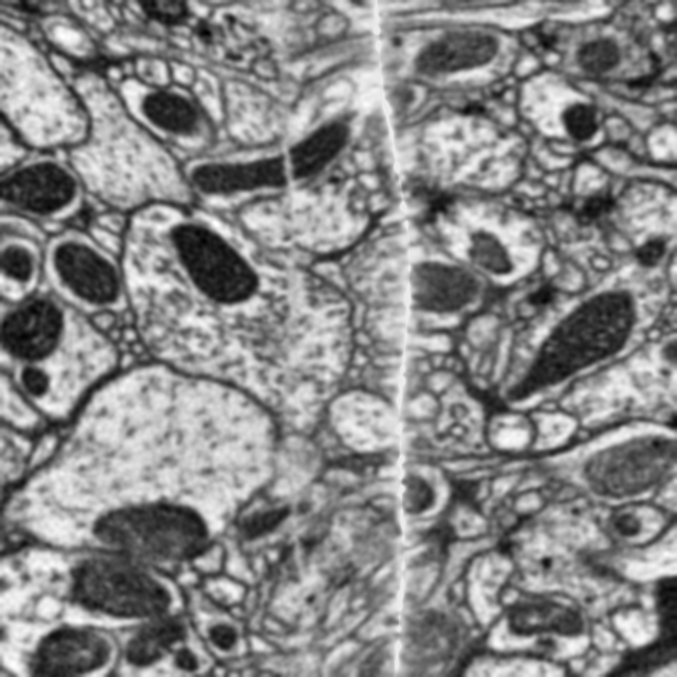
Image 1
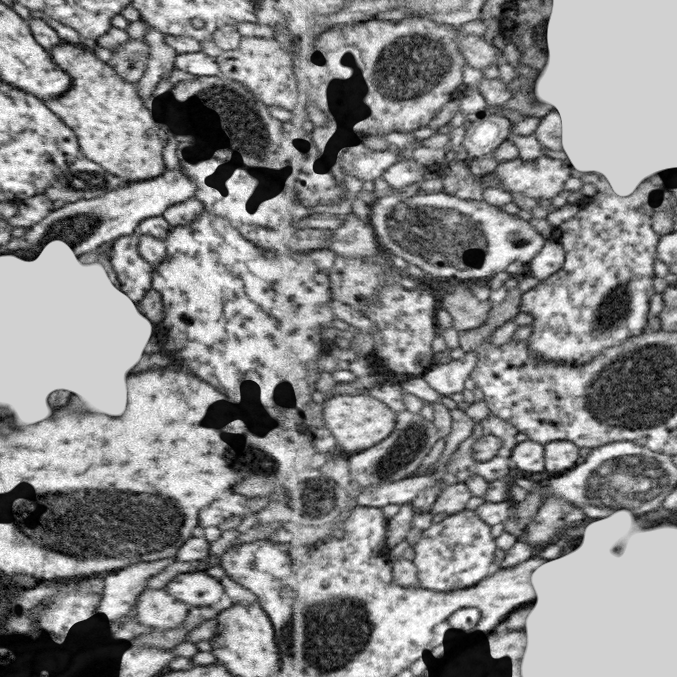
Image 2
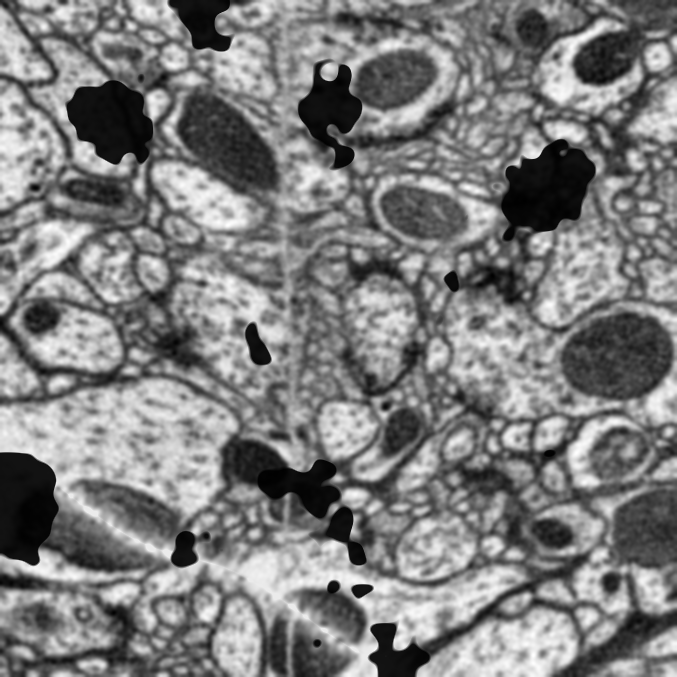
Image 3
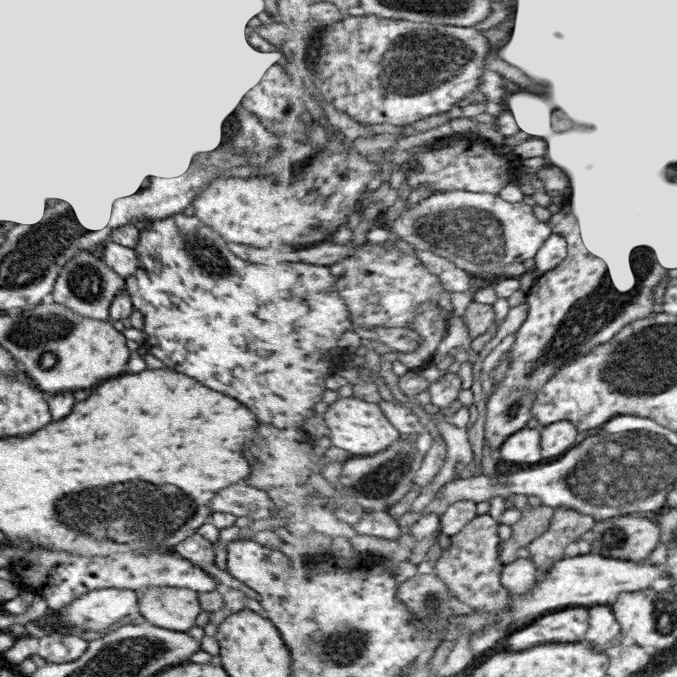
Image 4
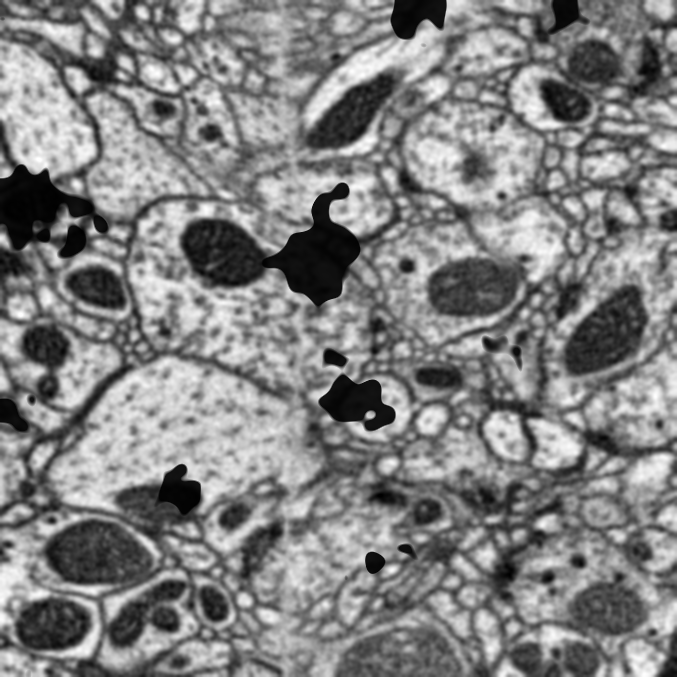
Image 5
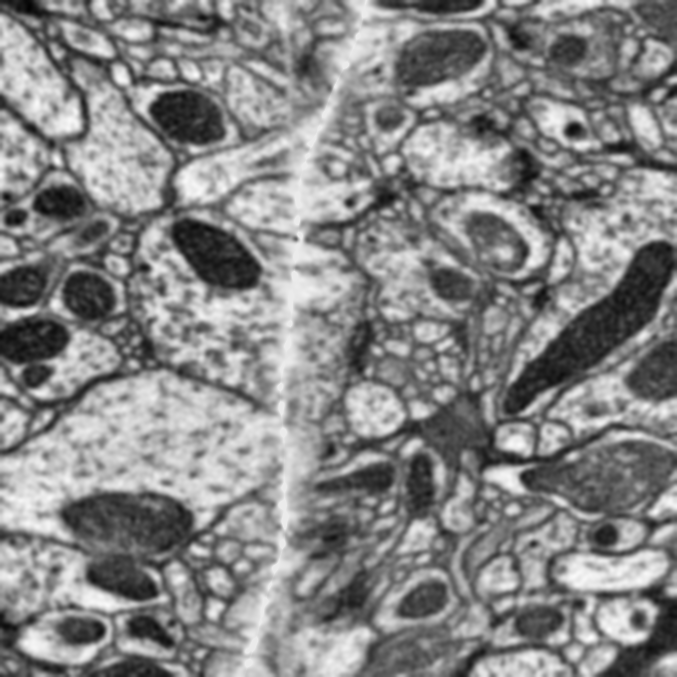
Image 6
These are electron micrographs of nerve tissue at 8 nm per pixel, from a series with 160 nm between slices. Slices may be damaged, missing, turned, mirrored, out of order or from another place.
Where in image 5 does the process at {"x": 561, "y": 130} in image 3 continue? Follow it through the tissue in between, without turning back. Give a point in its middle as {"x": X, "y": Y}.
{"x": 541, "y": 95}

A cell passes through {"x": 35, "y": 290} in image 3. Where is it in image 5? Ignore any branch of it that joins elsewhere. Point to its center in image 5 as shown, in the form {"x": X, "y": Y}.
{"x": 96, "y": 285}

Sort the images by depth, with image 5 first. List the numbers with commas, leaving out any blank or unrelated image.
5, 1, 6, 4, 2, 3

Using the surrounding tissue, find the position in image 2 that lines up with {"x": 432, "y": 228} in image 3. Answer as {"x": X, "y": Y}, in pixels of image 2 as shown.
{"x": 432, "y": 244}

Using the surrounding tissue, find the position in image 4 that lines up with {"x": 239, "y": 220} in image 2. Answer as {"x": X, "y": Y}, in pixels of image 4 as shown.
{"x": 224, "y": 243}

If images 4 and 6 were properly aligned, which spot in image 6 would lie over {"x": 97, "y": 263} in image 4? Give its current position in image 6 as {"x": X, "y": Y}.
{"x": 99, "y": 278}

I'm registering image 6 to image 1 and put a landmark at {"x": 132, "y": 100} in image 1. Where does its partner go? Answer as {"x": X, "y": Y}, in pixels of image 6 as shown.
{"x": 137, "y": 101}

